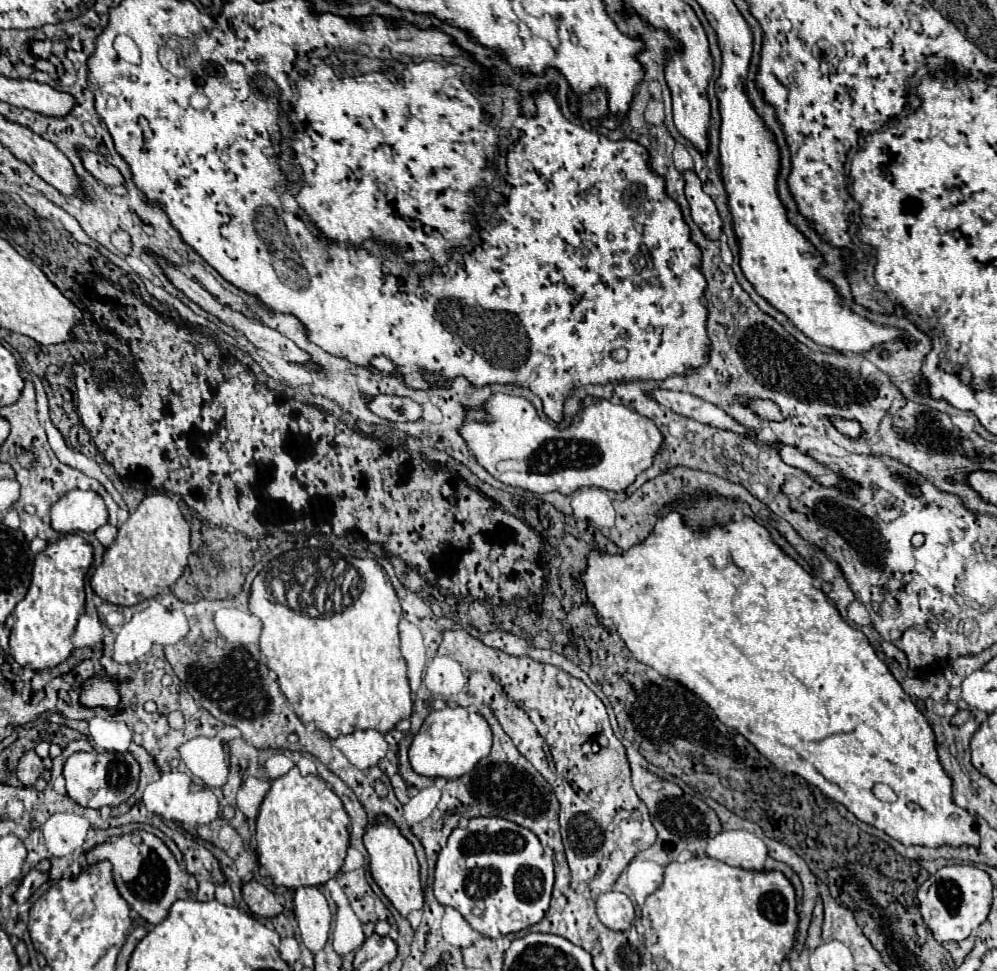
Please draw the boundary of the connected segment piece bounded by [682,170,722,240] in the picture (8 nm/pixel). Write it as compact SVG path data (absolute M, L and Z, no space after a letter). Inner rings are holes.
M686 170L682 176L684 176L684 182L686 182L686 186L684 186L686 200L688 200L690 208L692 208L692 220L696 222L696 226L702 228L702 232L708 238L716 240L720 236L722 220L720 220L720 216L716 212L716 206L714 206L712 198L708 194L704 194L702 184L700 184L694 170Z

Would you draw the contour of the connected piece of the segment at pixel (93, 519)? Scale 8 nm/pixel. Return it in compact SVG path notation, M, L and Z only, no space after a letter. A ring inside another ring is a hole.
M70 490L50 510L56 532L94 532L108 522L104 500L92 490Z

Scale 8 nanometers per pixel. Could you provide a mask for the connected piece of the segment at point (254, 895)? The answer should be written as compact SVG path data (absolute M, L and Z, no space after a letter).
M250 880L242 886L242 898L256 916L272 918L282 912L282 904L276 900L276 896L256 880Z

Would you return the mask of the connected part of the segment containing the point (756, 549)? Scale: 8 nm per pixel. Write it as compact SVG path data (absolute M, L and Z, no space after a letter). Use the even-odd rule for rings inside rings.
M670 512L668 516L660 518L658 524L654 526L654 532L638 546L630 548L628 552L622 554L604 554L600 556L598 552L590 552L588 556L588 570L582 576L586 584L586 594L588 600L594 604L594 608L600 612L604 620L610 620L624 640L626 648L632 652L632 656L658 670L662 676L668 676L680 684L684 684L688 690L692 690L702 702L706 702L718 720L726 724L728 728L738 730L764 758L768 758L780 772L788 774L798 774L806 782L814 784L816 788L822 790L824 796L828 796L834 802L840 802L852 812L858 820L876 826L878 830L886 832L894 840L902 842L904 846L928 846L928 848L940 848L940 846L972 846L980 848L980 834L978 834L978 824L976 818L970 816L964 808L954 804L952 800L952 778L946 774L946 770L940 766L938 752L936 752L936 736L932 732L932 726L928 720L916 710L912 704L910 696L902 690L902 686L894 680L890 674L888 666L876 656L872 650L868 638L846 624L838 610L828 602L822 590L812 586L812 578L806 570L802 570L800 564L796 564L792 558L788 558L770 538L768 530L754 522L752 518L742 518L734 520L732 524L724 528L712 528L704 532L692 532L688 526L684 526L682 518L678 512ZM874 784L888 784L898 800L896 802L882 802L874 796L872 788Z

